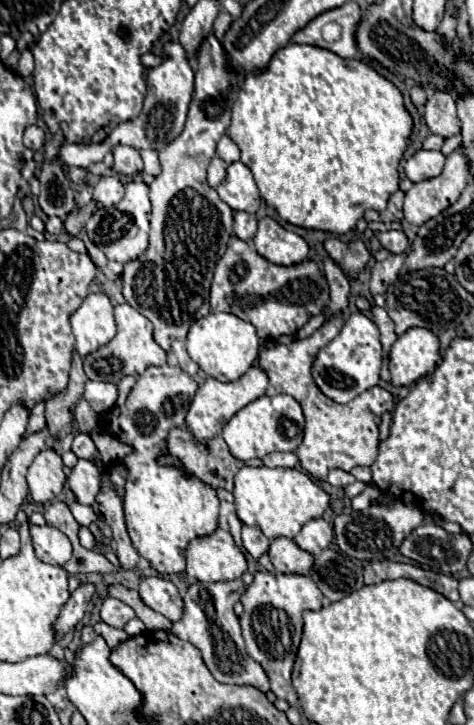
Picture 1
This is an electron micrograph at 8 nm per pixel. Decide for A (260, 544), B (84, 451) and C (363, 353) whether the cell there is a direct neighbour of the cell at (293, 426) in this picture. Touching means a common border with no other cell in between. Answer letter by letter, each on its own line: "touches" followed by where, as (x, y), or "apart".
A: apart
B: apart
C: apart

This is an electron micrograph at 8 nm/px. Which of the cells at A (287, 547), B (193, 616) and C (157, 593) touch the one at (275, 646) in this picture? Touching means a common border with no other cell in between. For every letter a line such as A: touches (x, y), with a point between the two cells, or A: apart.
A: touches (291, 573)
B: touches (251, 657)
C: apart

